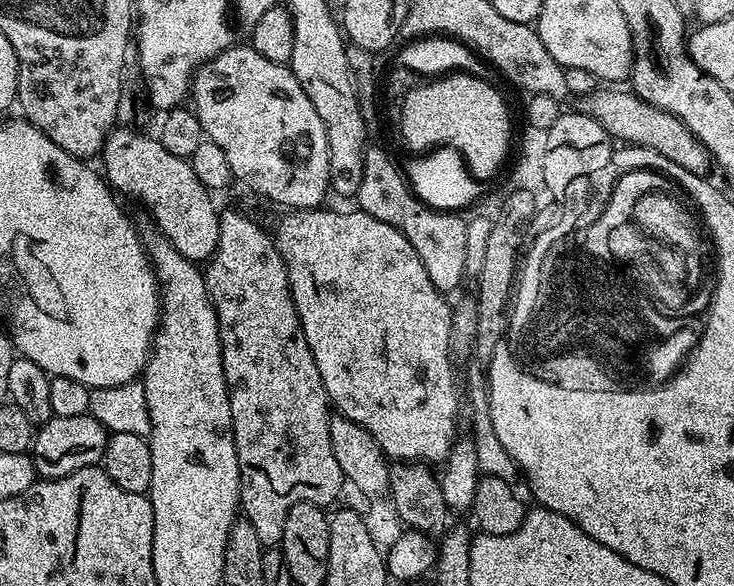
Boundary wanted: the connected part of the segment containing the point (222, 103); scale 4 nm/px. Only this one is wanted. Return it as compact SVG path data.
M250 46L227 48L225 52L218 54L213 60L204 61L196 69L196 74L192 77L190 104L196 113L198 122L202 122L205 137L215 142L216 145L222 146L222 150L226 150L226 159L230 161L233 177L237 181L241 180L250 191L257 192L258 195L265 196L266 199L273 200L276 204L281 204L284 210L319 208L325 203L324 199L330 196L330 154L326 142L326 126L322 126L322 118L318 118L318 110L310 106L310 98L306 98L306 90L302 90L291 67L270 62L270 58L262 58L262 54L258 54Z

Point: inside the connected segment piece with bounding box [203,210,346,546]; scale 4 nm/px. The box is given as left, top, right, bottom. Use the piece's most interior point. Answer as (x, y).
(280, 411)

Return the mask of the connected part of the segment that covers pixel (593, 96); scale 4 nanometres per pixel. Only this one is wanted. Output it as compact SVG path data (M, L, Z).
M600 86L588 95L581 95L578 100L579 111L594 117L613 141L658 150L658 154L666 154L670 162L678 162L678 166L690 170L695 176L703 176L709 171L710 157L702 142L698 142L698 138L694 138L692 131L678 118L674 118L674 114L650 106L650 102L631 90L615 92L612 88L615 87Z

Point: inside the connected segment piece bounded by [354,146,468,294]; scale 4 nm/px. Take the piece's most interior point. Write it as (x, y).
(439, 236)

